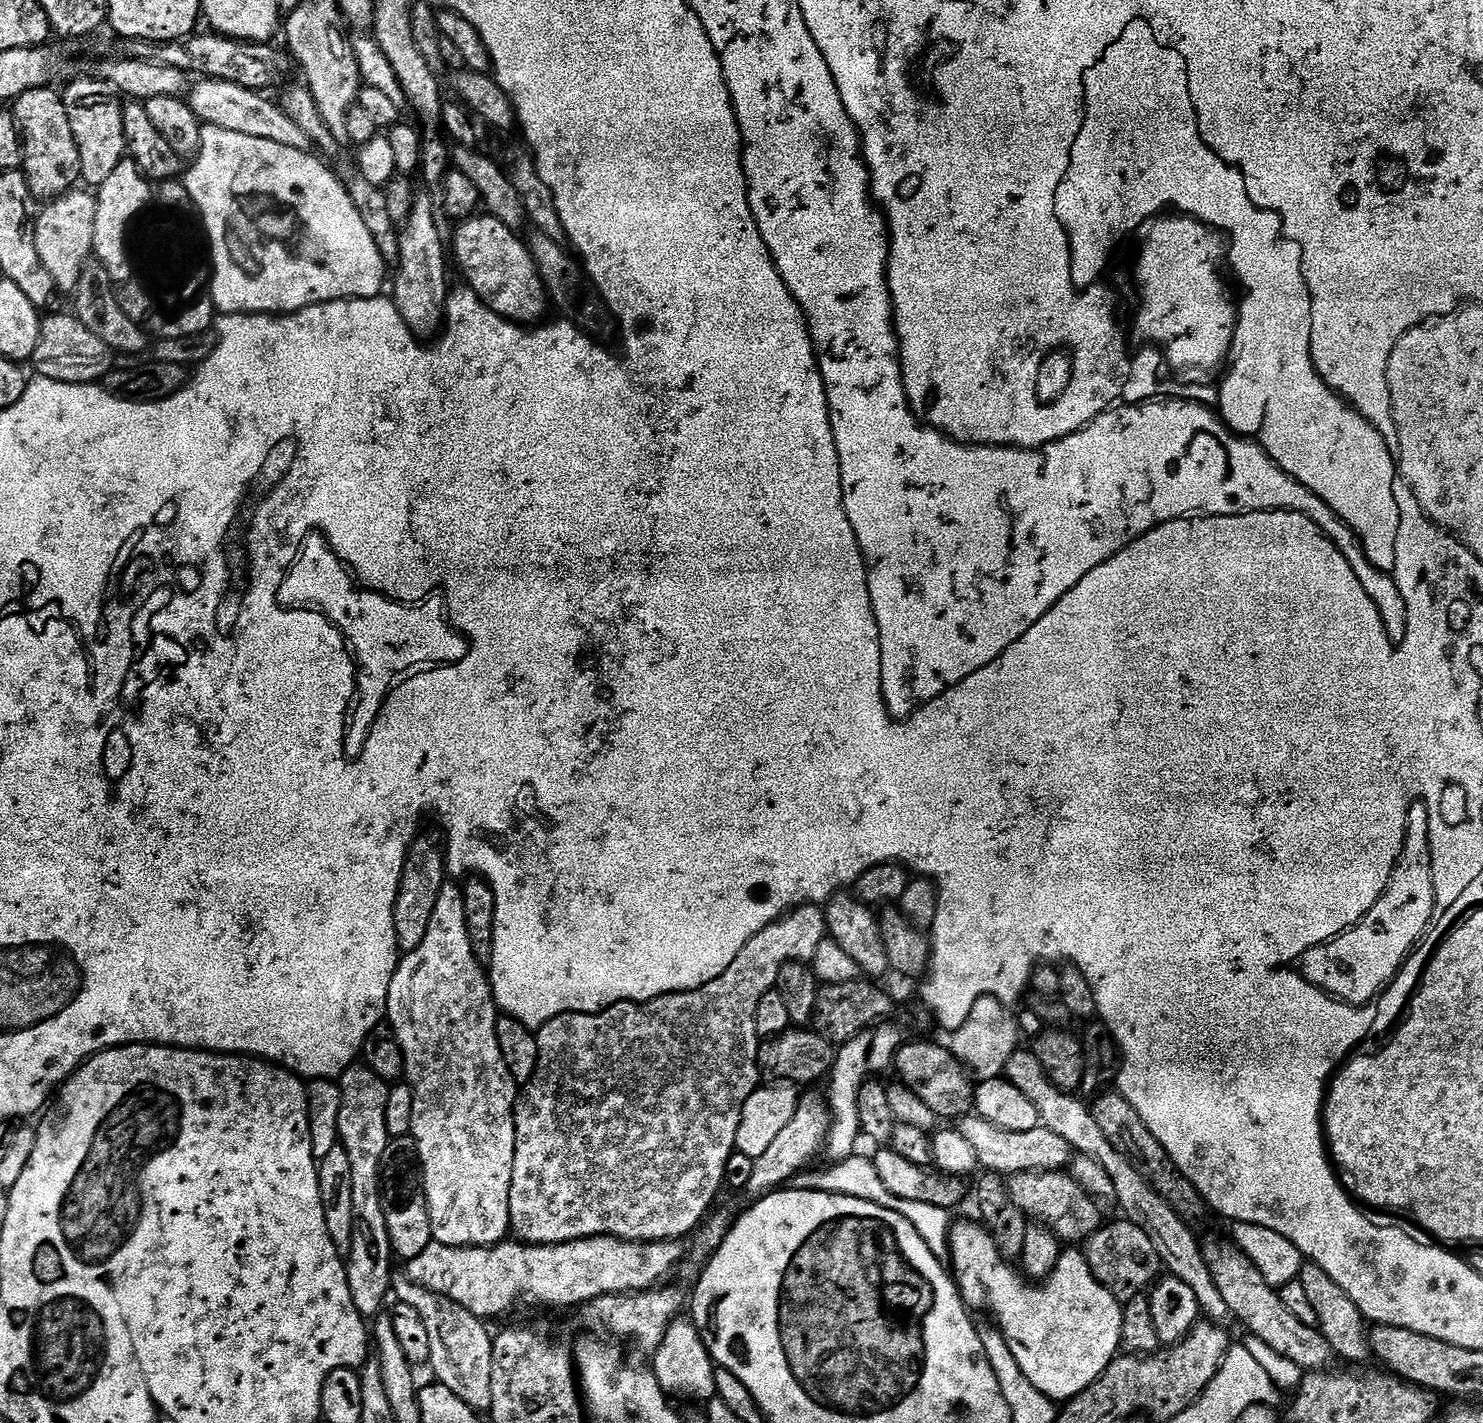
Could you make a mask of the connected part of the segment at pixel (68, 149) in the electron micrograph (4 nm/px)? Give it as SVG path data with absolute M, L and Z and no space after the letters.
M52 86L26 90L26 94L11 105L10 111L20 128L24 145L22 171L33 197L40 202L51 202L73 191L80 180L80 159L74 130L70 130L70 118L66 118L63 95Z

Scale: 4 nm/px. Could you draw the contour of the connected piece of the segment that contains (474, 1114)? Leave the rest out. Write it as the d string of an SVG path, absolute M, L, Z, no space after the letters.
M445 883L438 894L438 903L434 906L434 915L430 917L430 930L426 930L426 938L422 938L422 946L418 950L403 953L399 957L396 973L390 982L388 995L387 1023L396 1036L398 1046L402 1046L404 1055L404 1076L407 1083L412 1085L414 1094L414 1114L412 1115L411 1137L416 1142L416 1155L424 1174L424 1193L430 1214L432 1239L435 1243L459 1248L491 1248L499 1244L509 1235L512 1227L510 1218L510 1182L514 1170L514 1154L516 1153L516 1102L518 1099L518 1085L510 1074L508 1063L502 1058L502 1050L498 1046L496 1022L498 1019L498 1005L492 995L489 973L485 965L474 954L474 946L470 946L470 934L466 930L466 906L464 894L455 883Z

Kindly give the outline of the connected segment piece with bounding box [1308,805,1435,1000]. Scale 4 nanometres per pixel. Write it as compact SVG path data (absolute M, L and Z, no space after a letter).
M1426 806L1416 808L1416 812L1410 810L1408 835L1400 851L1400 861L1395 864L1382 898L1369 908L1355 928L1309 950L1308 976L1312 976L1316 984L1324 984L1324 988L1332 988L1332 992L1340 992L1340 996L1348 996L1348 1000L1368 1000L1368 996L1380 988L1380 980L1396 976L1392 968L1400 968L1400 956L1408 952L1408 944L1412 944L1416 936L1422 936L1420 928L1428 927L1434 913L1430 834Z

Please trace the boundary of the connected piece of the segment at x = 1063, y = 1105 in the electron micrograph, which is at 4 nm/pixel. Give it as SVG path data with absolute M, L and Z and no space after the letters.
M1018 1050L1009 1058L1004 1065L1003 1075L1015 1088L1022 1090L1026 1098L1030 1098L1037 1114L1040 1115L1041 1125L1058 1134L1058 1138L1066 1138L1069 1149L1073 1153L1092 1158L1094 1162L1098 1162L1098 1166L1106 1170L1110 1182L1114 1184L1115 1203L1120 1203L1120 1208L1124 1211L1121 1213L1133 1224L1146 1230L1150 1242L1154 1242L1154 1250L1160 1256L1161 1265L1171 1275L1182 1278L1182 1282L1186 1282L1190 1290L1194 1290L1200 1303L1201 1313L1212 1322L1224 1322L1224 1319L1229 1319L1230 1313L1226 1301L1222 1298L1218 1286L1214 1286L1210 1266L1206 1266L1201 1241L1196 1241L1195 1234L1188 1229L1191 1228L1189 1223L1181 1219L1175 1210L1152 1189L1151 1184L1137 1171L1132 1161L1127 1160L1114 1146L1110 1146L1110 1140L1106 1138L1106 1134L1102 1134L1098 1122L1094 1122L1091 1107L1076 1100L1080 1098L1075 1095L1055 1088L1038 1062L1035 1051L1024 1051Z

